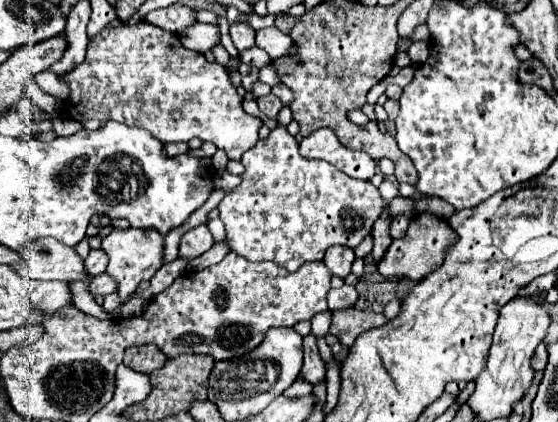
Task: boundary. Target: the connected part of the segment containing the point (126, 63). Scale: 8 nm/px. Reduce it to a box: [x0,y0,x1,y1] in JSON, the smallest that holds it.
[64,20,262,160]

